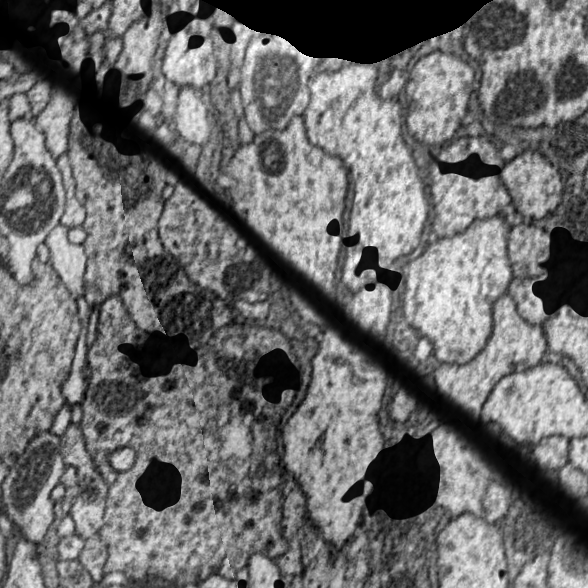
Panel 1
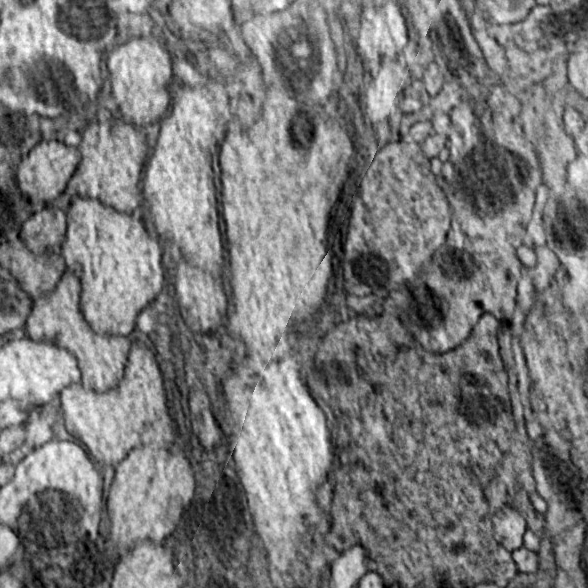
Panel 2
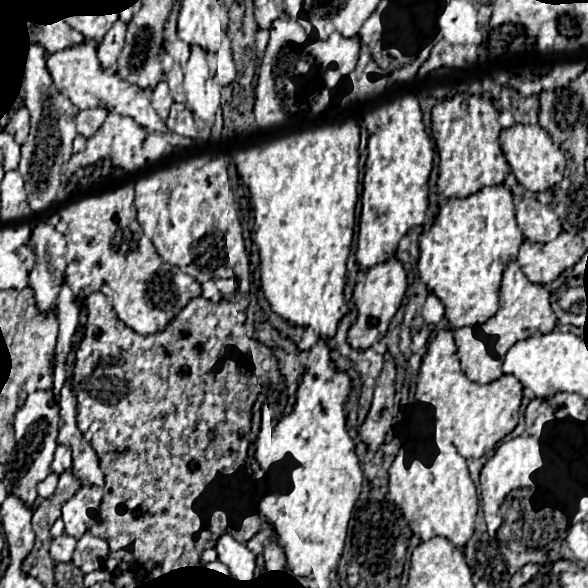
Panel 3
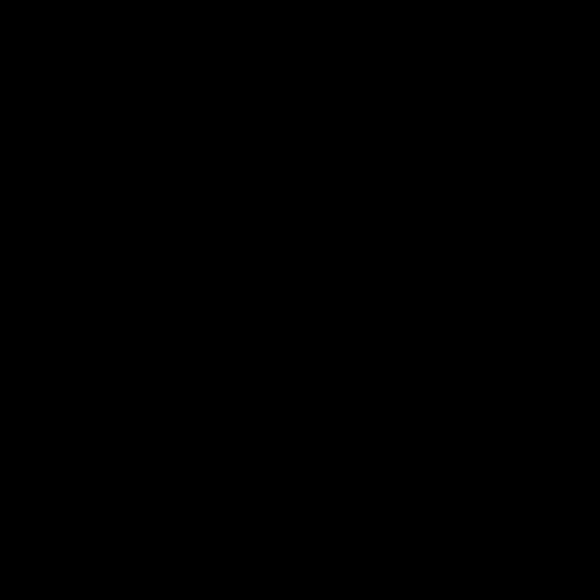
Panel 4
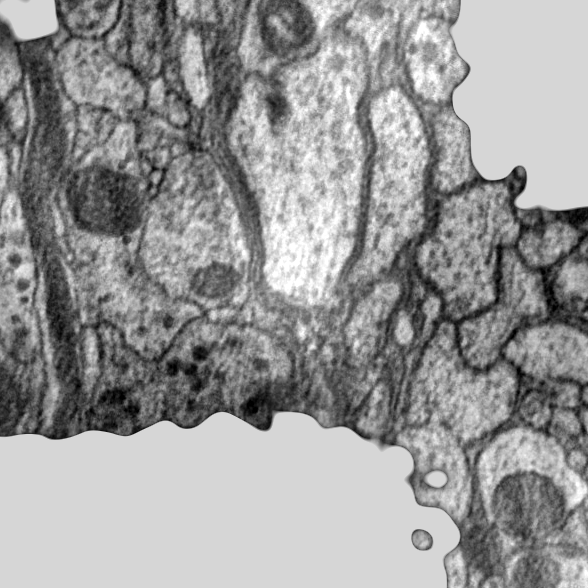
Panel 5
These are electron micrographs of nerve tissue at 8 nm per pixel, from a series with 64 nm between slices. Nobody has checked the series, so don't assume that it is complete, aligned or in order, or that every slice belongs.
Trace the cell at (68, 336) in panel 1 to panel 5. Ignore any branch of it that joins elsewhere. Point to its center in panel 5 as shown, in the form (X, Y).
(6, 393)

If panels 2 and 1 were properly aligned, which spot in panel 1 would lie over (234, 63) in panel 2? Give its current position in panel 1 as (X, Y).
(339, 81)

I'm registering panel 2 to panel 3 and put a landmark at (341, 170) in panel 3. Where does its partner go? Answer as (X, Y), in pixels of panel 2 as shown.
(237, 192)

